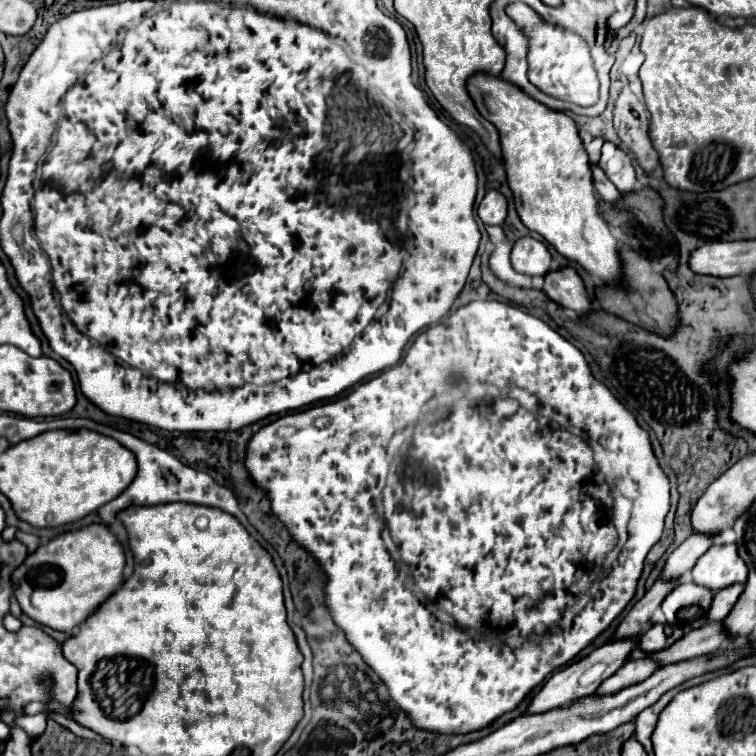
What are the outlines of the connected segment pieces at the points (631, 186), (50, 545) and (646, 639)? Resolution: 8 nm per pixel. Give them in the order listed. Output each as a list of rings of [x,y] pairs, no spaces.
[[[611,142],[603,144],[599,166],[603,168],[607,178],[617,186],[617,190],[623,196],[629,196],[629,194],[633,194],[635,190],[641,188],[637,178],[635,178],[631,158],[621,148],[617,148],[615,144],[611,144]]]
[[[89,524],[79,530],[63,532],[57,538],[49,540],[47,544],[39,546],[13,572],[11,582],[13,582],[15,598],[27,616],[31,616],[35,622],[39,622],[43,626],[69,634],[79,624],[83,624],[125,582],[123,568],[125,568],[125,552],[123,552],[123,546],[117,540],[117,536],[105,524]]]
[[[653,624],[647,632],[641,634],[641,640],[639,640],[639,648],[645,652],[645,654],[655,654],[655,652],[661,652],[665,648],[669,648],[673,642],[677,642],[681,636],[683,636],[683,630],[681,628],[673,628],[673,634],[671,636],[665,636],[663,632],[663,624]]]

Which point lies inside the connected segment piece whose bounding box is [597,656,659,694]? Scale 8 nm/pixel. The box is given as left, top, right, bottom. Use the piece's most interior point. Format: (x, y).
(634, 670)

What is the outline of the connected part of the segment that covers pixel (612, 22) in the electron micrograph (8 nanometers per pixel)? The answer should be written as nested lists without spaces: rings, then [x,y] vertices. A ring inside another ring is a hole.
[[[633,2],[627,6],[627,10],[623,10],[623,12],[615,12],[615,14],[609,18],[609,26],[611,26],[611,30],[619,30],[619,28],[623,28],[623,26],[633,18],[633,14],[635,14],[635,6],[633,6]]]

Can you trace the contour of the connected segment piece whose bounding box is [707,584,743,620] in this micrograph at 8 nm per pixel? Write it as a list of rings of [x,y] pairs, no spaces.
[[[729,586],[725,590],[719,590],[715,596],[713,596],[713,602],[711,602],[711,608],[709,608],[709,620],[725,620],[727,614],[731,612],[733,604],[737,602],[739,598],[739,592],[741,592],[741,586]]]

